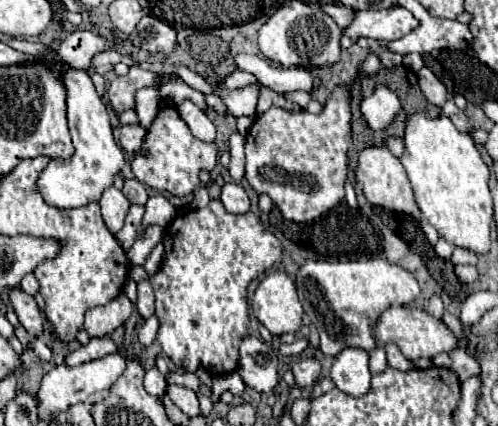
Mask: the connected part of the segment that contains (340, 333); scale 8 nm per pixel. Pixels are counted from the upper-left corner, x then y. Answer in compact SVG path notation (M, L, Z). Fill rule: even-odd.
M308 259L298 271L296 287L304 313L318 327L320 351L326 357L336 357L346 347L360 347L364 351L372 351L376 343L372 339L370 327L376 321L376 317L388 307L412 303L420 293L416 279L406 269L392 265L384 259Z

